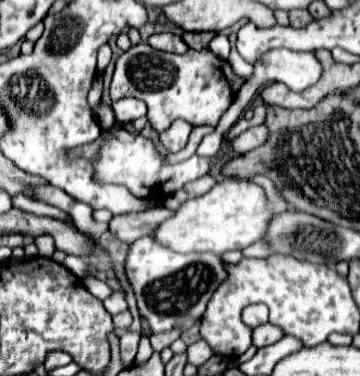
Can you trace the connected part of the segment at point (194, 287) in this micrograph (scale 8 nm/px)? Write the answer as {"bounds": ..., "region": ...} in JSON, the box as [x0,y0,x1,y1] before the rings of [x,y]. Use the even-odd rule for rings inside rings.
{"bounds":[125,236,225,334],"region":[[[151,236],[135,240],[125,258],[125,276],[137,298],[139,314],[147,320],[151,334],[173,328],[191,328],[203,316],[209,298],[219,288],[225,274],[217,254],[175,254],[165,246],[157,246]]]}

